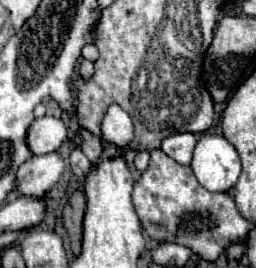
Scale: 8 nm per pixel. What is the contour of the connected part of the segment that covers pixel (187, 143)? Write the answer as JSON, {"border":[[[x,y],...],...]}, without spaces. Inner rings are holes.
{"border":[[[176,133],[162,141],[162,151],[180,165],[190,165],[194,147],[196,147],[196,137],[192,133]]]}

